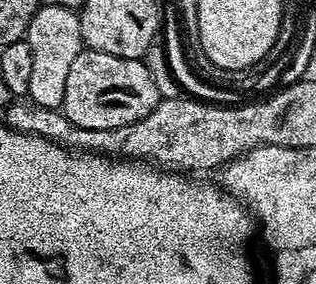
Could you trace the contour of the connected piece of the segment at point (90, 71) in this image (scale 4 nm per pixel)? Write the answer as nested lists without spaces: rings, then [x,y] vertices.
[[[85,47],[71,63],[63,112],[68,121],[84,129],[118,129],[151,115],[158,100],[144,60],[123,59]]]

